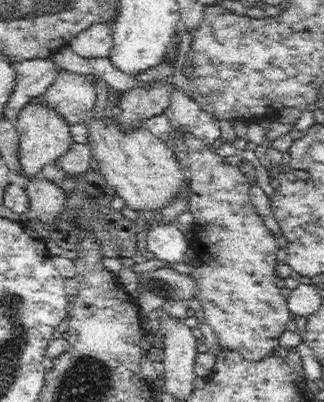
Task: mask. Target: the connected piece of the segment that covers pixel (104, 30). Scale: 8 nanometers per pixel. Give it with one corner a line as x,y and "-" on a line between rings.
99,23
75,34
66,46
89,59
108,57
112,50
112,38
112,24

